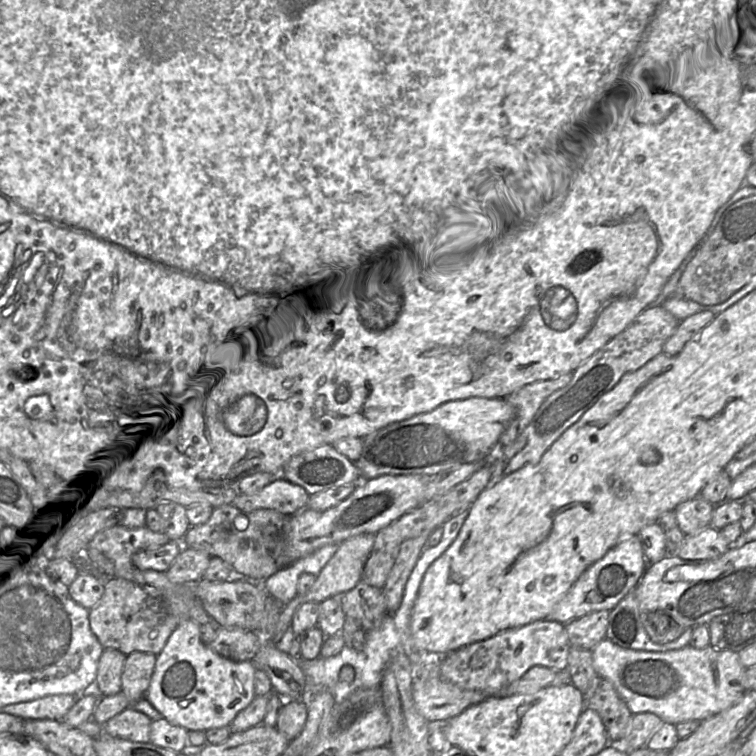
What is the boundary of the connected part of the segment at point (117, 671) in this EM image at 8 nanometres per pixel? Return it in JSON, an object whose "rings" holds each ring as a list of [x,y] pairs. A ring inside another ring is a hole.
{"rings":[[[103,649],[95,679],[103,697],[121,691],[121,675],[126,657],[116,649]]]}

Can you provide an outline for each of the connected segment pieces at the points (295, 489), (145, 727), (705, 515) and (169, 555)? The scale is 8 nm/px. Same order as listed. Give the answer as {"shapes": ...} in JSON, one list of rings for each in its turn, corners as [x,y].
{"shapes":[[[[283,476],[274,479],[253,495],[238,494],[232,504],[244,512],[257,509],[272,509],[290,516],[304,509],[310,495],[300,485],[286,480]]],[[[129,707],[103,725],[108,734],[133,742],[150,742],[152,720],[144,713]]],[[[700,495],[679,504],[674,513],[678,527],[685,536],[690,536],[711,526],[715,506]]],[[[169,540],[160,547],[135,553],[132,556],[132,563],[140,571],[155,570],[166,572],[181,549],[180,541]]]]}

